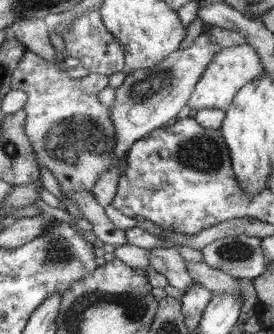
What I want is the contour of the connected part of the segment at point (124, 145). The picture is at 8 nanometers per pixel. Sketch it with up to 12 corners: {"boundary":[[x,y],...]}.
{"boundary":[[204,31],[154,67],[133,69],[109,107],[113,165],[90,191],[117,195],[119,162],[172,121],[221,47]]}

